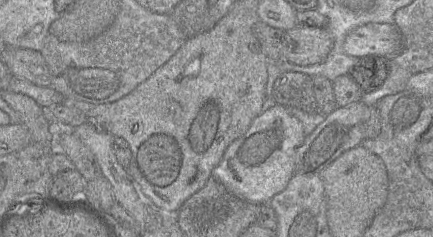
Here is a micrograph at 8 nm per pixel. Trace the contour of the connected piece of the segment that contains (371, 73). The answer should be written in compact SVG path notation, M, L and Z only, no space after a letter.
M369 55L358 58L349 76L354 79L363 92L371 92L384 83L389 72L390 62L388 58Z

